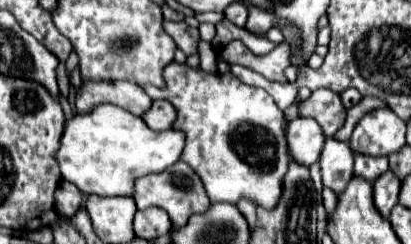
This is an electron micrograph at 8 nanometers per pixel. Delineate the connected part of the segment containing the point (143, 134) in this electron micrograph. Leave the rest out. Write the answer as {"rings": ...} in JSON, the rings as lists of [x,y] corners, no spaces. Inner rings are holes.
{"rings":[[[103,103],[91,109],[91,113],[77,113],[65,121],[61,147],[55,159],[63,179],[77,185],[81,193],[101,197],[133,195],[133,181],[149,173],[165,171],[169,165],[177,163],[183,143],[185,137],[179,131],[151,131],[141,117],[113,107],[111,103]]]}

